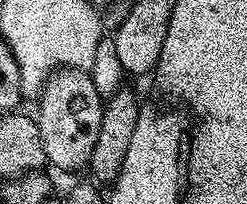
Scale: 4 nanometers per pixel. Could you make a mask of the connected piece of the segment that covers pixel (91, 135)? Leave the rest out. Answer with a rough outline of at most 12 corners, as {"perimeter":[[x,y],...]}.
{"perimeter":[[89,71],[42,87],[36,119],[47,161],[85,169],[104,97]]}

